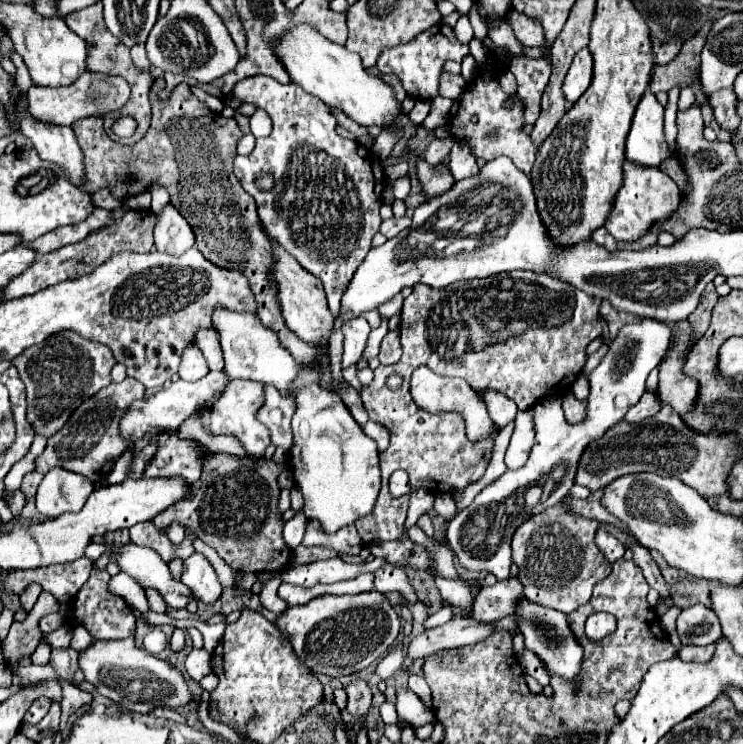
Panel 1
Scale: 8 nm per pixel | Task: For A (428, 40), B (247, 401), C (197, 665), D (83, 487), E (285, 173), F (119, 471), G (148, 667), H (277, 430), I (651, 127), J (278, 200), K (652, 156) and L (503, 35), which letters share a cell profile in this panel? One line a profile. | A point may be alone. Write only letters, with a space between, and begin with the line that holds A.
A
B
C
D
E J
F
G
H
I K
L

